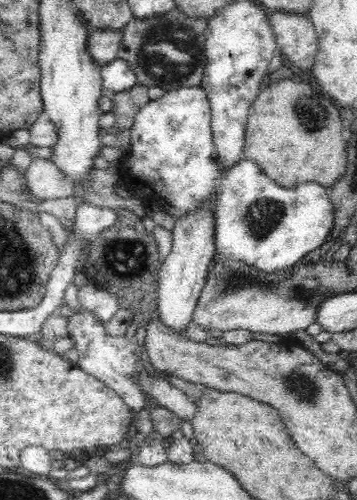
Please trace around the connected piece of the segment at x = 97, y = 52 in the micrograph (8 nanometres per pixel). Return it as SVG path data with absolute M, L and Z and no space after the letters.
M103 28L99 31L90 30L88 38L89 53L97 67L106 66L111 60L116 60L123 40L123 30L108 30Z

